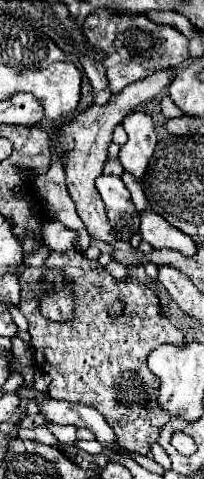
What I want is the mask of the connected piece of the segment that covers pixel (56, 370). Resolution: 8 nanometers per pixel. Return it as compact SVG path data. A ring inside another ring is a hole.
M51 252L47 262L39 268L25 268L23 274L19 276L21 286L21 302L19 310L29 322L29 334L31 334L31 346L35 354L35 362L41 370L45 370L51 376L49 384L49 394L51 396L61 396L63 400L69 402L87 402L95 406L109 426L113 428L117 436L117 444L123 448L129 448L131 452L137 454L149 454L149 444L157 442L161 426L169 422L167 414L161 414L161 406L157 406L157 394L159 394L159 380L157 376L147 368L147 356L153 352L159 344L171 342L171 344L181 344L183 334L159 314L159 298L157 294L137 282L137 280L125 280L117 282L109 272L105 272L97 262L85 260L77 252ZM47 270L61 270L61 276L65 278L65 284L73 290L75 296L75 306L73 306L73 318L65 322L53 322L45 318L39 310L39 302L43 294L47 292L47 284L41 280ZM113 302L121 302L125 306L125 312L121 316L111 316L109 310Z

